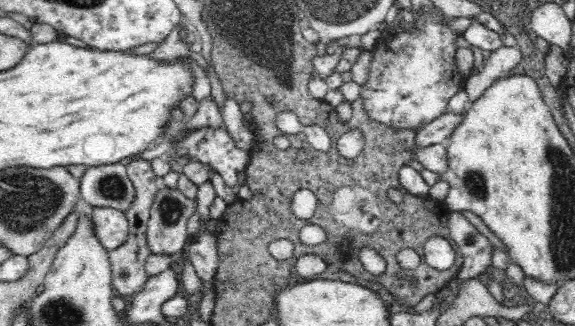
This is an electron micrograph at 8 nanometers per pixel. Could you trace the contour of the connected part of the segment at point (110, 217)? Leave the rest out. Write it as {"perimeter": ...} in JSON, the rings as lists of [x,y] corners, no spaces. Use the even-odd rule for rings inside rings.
{"perimeter":[[[93,208],[97,225],[97,236],[109,251],[123,245],[129,234],[128,219],[124,213],[111,208]]]}

